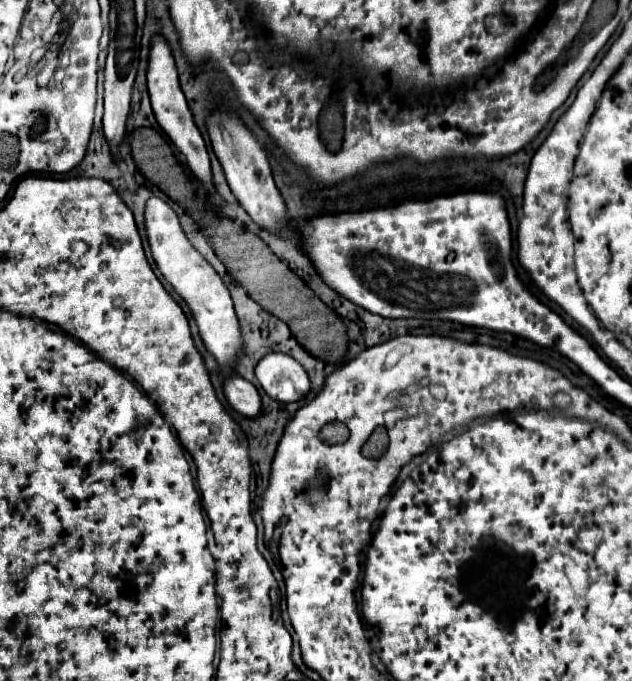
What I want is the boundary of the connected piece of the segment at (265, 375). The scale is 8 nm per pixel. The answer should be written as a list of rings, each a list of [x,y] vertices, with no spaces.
[[[268,353],[264,355],[254,375],[262,389],[280,403],[300,401],[310,391],[310,379],[304,367],[286,353]]]

